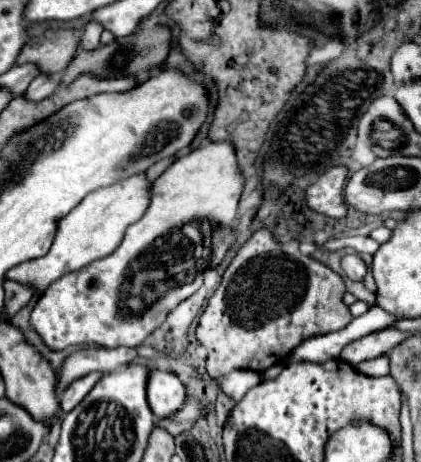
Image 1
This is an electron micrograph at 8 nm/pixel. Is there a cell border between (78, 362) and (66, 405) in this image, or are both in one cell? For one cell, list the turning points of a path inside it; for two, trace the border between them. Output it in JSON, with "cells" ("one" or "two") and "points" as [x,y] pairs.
{"cells":"two","points":[[60,394],[72,382],[85,377],[85,375],[92,372],[102,372],[102,374]]}

